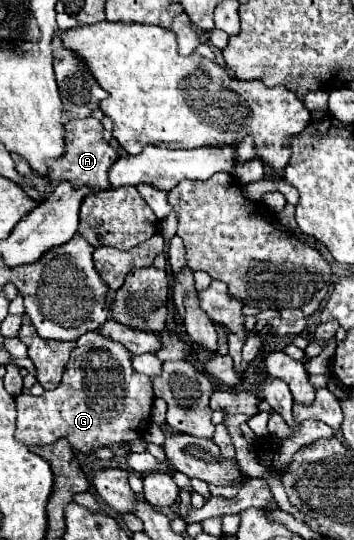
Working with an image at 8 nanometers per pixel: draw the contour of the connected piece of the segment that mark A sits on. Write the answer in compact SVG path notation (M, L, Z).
M94 117L72 119L70 123L64 125L64 131L66 131L66 151L64 151L62 159L50 163L50 175L46 175L46 177L50 181L68 181L74 189L84 187L84 185L92 187L94 191L110 189L108 171L110 171L114 159L118 159L118 151L102 139L100 121L96 121Z

